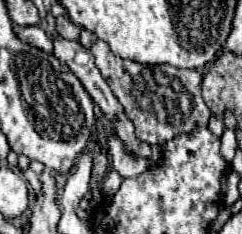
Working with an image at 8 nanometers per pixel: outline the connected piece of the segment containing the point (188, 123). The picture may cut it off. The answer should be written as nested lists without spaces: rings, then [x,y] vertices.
[[[96,40],[92,44],[90,52],[94,54],[96,66],[100,68],[104,80],[110,84],[112,92],[120,100],[126,116],[132,120],[138,140],[144,140],[148,144],[164,146],[174,136],[178,136],[182,132],[194,132],[194,128],[208,124],[210,110],[204,104],[202,90],[200,90],[202,72],[198,72],[198,70],[180,70],[180,74],[176,74],[178,76],[178,100],[176,100],[176,90],[174,88],[158,86],[158,90],[156,90],[154,72],[152,72],[150,66],[136,64],[136,62],[122,60],[118,56],[114,56],[112,50],[108,48],[108,44],[102,42],[102,40]]]

